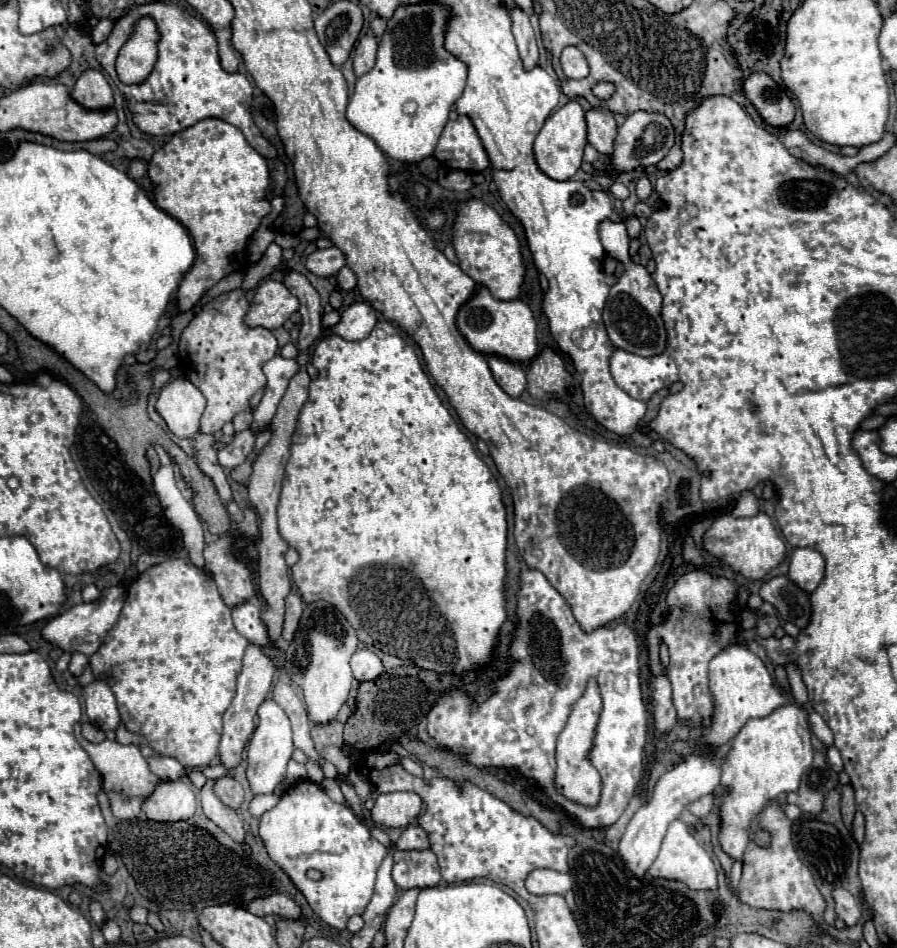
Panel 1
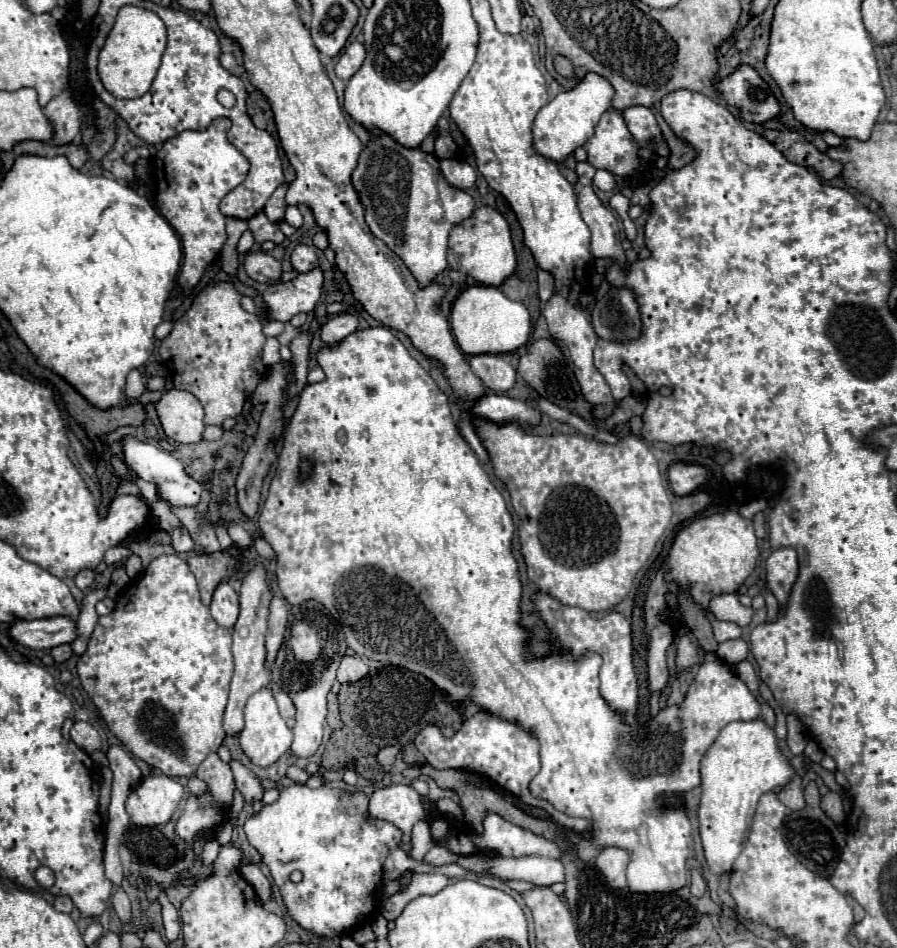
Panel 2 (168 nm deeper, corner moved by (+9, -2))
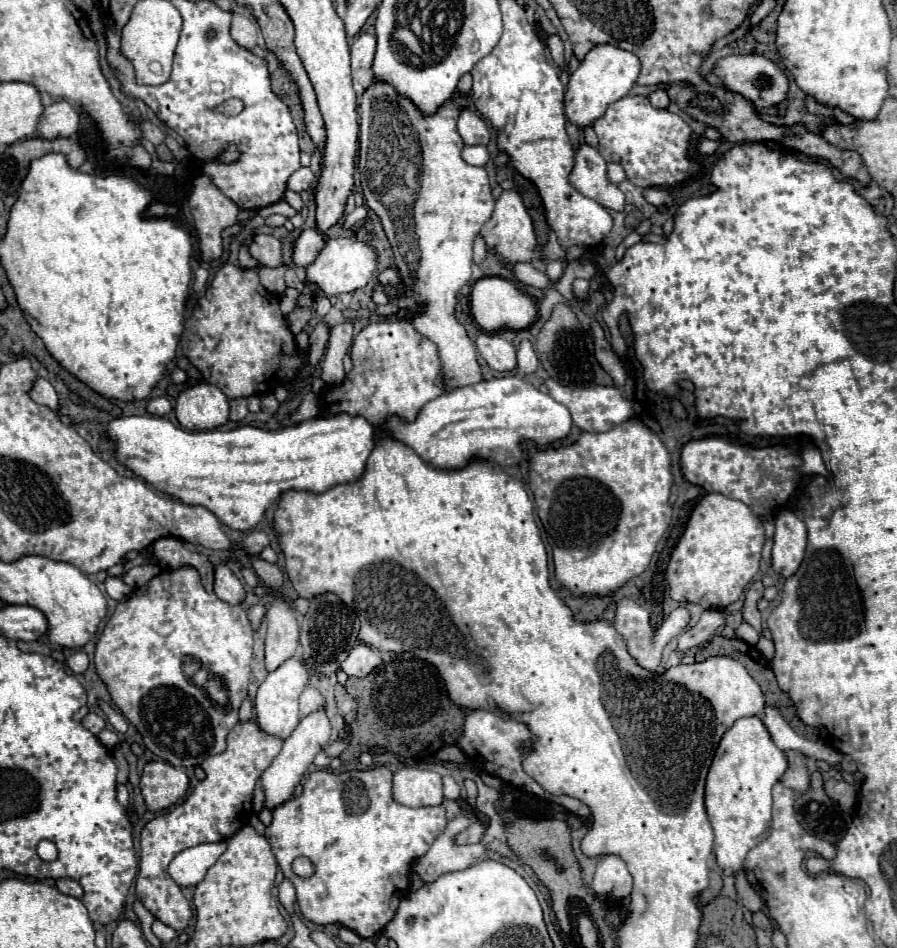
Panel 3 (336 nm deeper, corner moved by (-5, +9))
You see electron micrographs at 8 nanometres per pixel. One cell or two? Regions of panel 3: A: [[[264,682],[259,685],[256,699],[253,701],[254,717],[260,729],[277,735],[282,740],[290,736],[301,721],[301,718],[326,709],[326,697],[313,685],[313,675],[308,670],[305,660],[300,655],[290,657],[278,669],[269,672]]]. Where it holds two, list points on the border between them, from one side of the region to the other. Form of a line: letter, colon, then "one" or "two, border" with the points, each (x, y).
A: two, border (312, 684), (309, 684), (299, 694), (298, 714), (301, 717)

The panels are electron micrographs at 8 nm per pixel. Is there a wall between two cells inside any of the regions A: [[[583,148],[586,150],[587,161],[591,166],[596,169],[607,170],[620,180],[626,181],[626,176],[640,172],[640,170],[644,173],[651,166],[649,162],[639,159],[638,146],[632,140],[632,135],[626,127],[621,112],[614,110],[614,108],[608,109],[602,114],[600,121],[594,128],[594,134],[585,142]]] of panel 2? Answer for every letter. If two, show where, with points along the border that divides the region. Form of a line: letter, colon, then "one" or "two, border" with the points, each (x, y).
A: one

